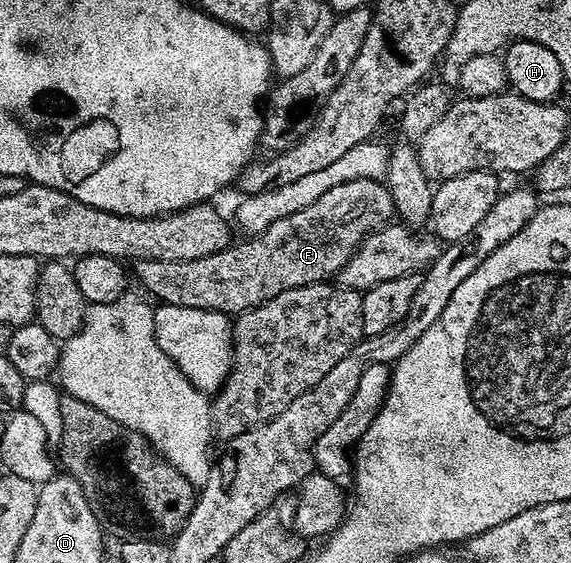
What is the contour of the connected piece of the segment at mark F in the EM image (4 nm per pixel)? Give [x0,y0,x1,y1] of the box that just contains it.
[132,178,395,316]

